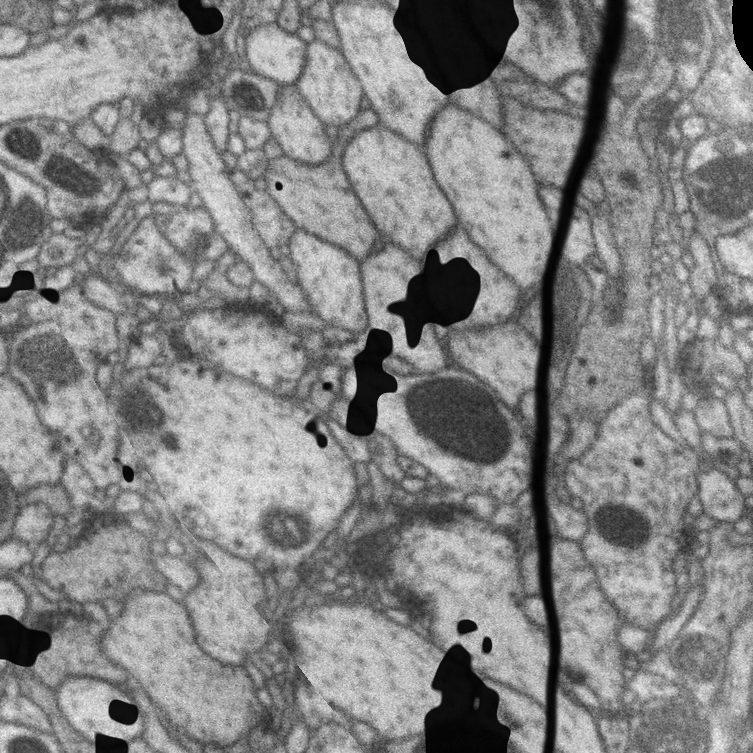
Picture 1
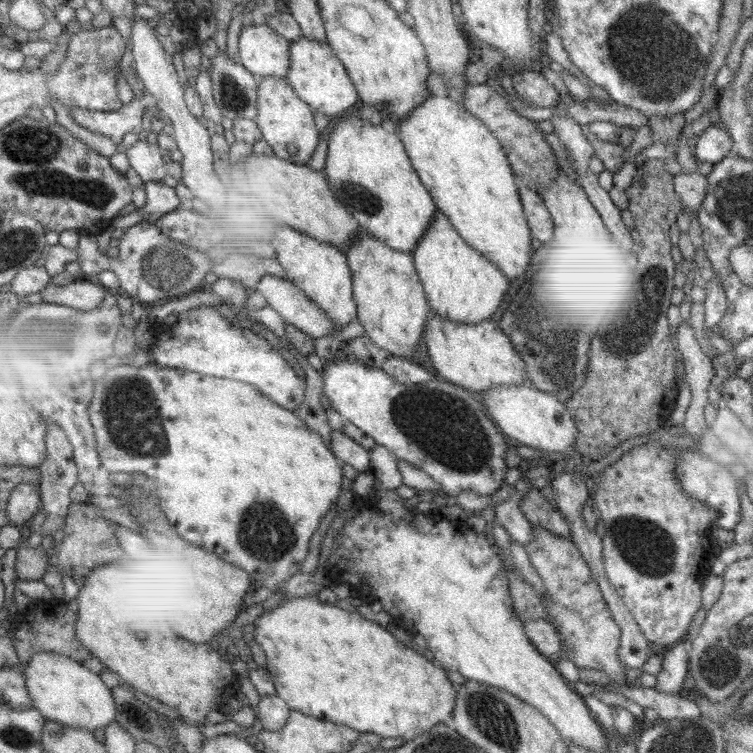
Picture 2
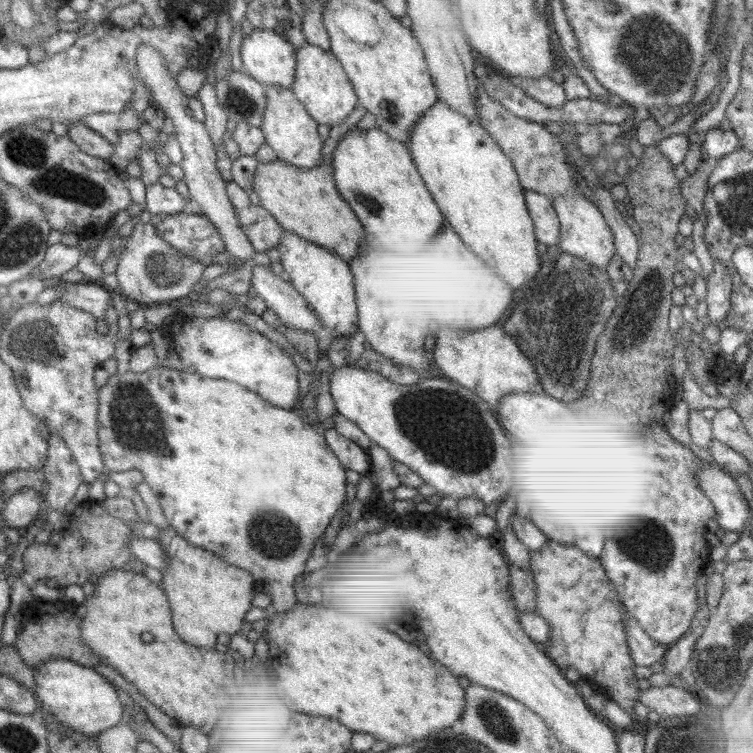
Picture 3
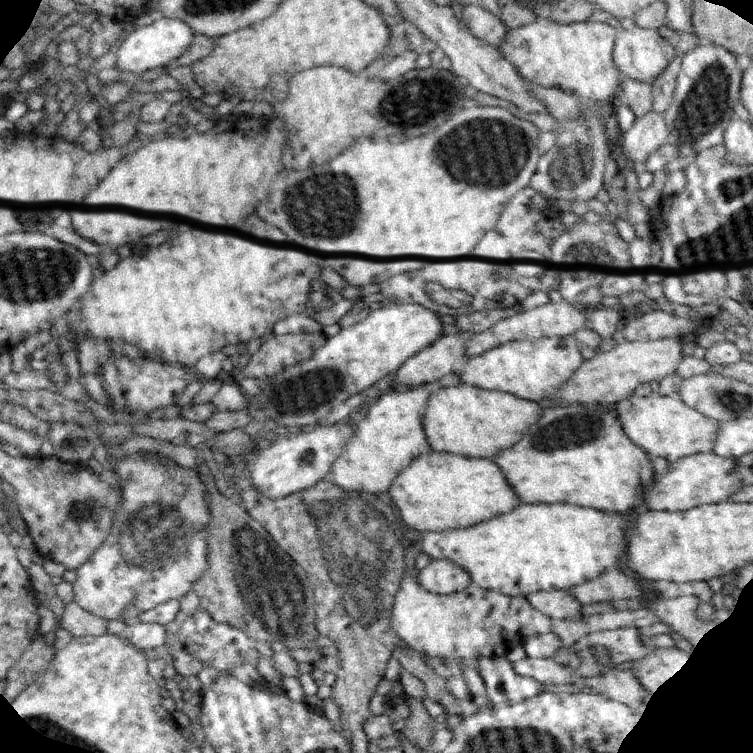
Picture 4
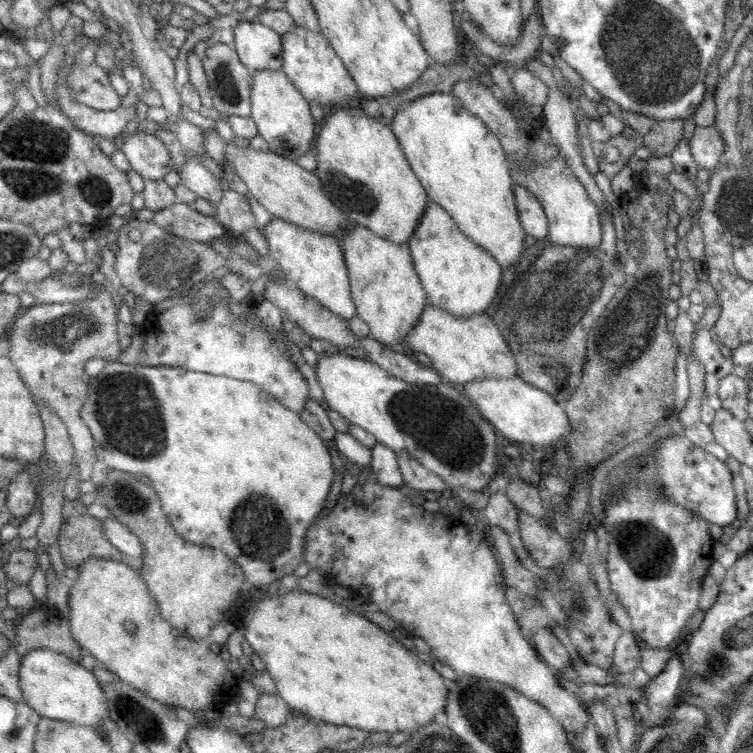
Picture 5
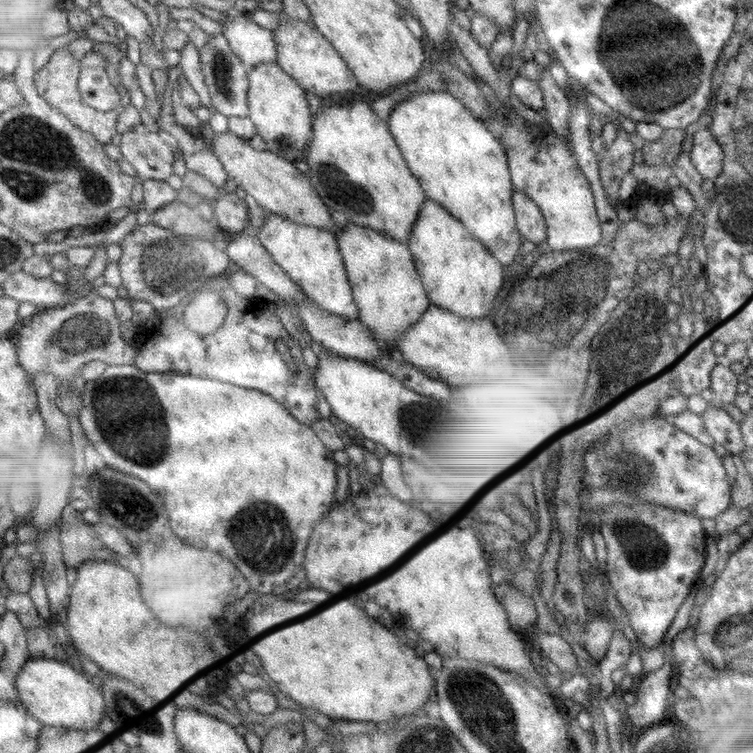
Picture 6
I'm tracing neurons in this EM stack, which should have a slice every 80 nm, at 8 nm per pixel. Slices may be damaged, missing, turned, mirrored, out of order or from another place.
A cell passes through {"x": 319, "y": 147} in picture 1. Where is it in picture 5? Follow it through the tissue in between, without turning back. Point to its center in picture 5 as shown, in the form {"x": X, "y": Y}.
{"x": 282, "y": 114}

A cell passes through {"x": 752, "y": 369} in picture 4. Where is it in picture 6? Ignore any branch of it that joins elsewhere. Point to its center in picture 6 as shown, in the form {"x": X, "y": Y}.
{"x": 189, "y": 62}

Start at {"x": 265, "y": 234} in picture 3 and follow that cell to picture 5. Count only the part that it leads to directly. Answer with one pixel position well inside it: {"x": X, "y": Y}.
{"x": 233, "y": 212}

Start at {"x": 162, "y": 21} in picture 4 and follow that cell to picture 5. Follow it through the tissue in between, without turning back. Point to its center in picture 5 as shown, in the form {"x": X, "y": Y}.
{"x": 220, "y": 752}

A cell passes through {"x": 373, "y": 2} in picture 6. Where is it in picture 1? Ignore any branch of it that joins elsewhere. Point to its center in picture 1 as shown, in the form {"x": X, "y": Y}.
{"x": 390, "y": 58}

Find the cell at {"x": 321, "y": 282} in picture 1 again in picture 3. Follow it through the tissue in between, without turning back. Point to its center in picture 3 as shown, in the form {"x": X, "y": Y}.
{"x": 326, "y": 282}

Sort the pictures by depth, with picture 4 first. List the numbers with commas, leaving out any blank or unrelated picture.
4, 6, 5, 2, 3, 1

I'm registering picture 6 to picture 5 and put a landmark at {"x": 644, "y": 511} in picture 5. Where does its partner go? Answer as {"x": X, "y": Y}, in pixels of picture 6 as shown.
{"x": 639, "y": 503}

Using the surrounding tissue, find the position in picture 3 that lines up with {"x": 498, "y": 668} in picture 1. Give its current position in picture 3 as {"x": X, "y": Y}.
{"x": 494, "y": 678}

